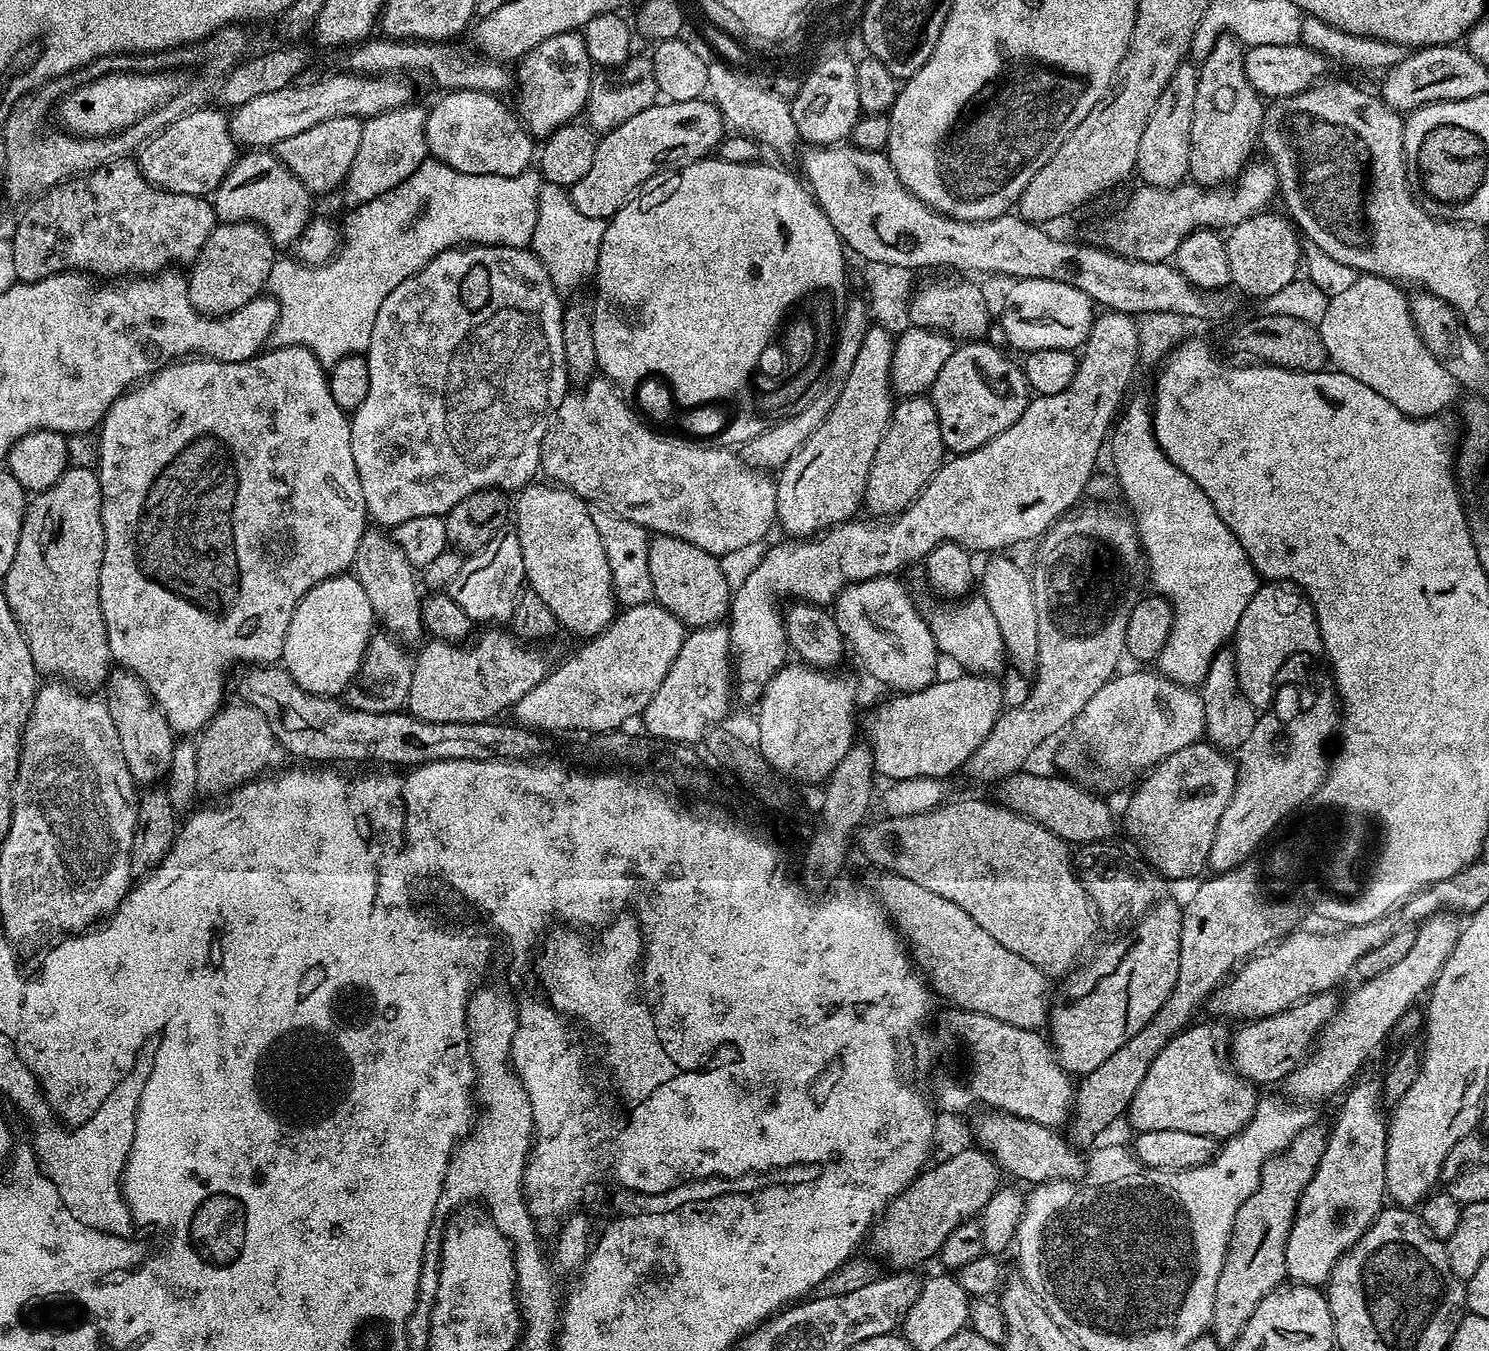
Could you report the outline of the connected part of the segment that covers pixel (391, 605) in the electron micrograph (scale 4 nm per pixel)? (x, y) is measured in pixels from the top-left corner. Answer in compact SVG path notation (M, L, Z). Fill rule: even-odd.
M365 531L362 542L358 542L358 554L354 565L355 578L362 586L362 590L366 590L366 598L370 598L373 617L379 623L381 620L393 637L401 641L416 640L420 632L422 633L420 618L422 595L420 596L421 589L418 587L418 576L414 571L414 565L408 561L402 549L394 543L387 531L372 531Z

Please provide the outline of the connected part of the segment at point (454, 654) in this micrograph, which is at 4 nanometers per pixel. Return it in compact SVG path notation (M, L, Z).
M488 630L484 637L481 638L477 644L468 646L457 646L455 643L446 640L437 640L435 638L429 639L429 644L421 650L420 653L415 654L414 663L412 666L412 677L410 678L410 694L408 695L408 702L406 705L407 711L425 722L440 722L446 724L448 722L462 722L463 724L483 724L485 722L492 722L497 719L499 712L515 709L516 703L522 698L522 694L530 694L530 690L534 690L534 686L538 686L538 682L542 682L546 675L546 667L544 668L544 660L536 652L531 652L531 647L525 646L521 641L517 640L508 630Z

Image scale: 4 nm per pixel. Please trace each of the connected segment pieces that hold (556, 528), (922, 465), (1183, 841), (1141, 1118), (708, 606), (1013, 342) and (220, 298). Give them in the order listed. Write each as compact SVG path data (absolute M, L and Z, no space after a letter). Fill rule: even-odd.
M533 482L527 488L519 489L517 495L520 497L516 500L514 530L522 542L524 578L530 591L538 594L538 598L542 598L546 606L550 606L561 629L569 628L570 631L582 636L581 638L591 638L603 632L618 612L610 562L607 560L603 540L588 513L589 505L581 496L576 496L566 488L544 484Z
M927 395L901 399L893 407L882 442L878 442L866 482L863 507L869 508L876 518L895 517L912 505L945 459L946 449L942 442L942 430L938 426L938 410L934 410L931 399Z
M1207 742L1182 746L1182 750L1174 750L1174 754L1160 761L1139 781L1140 789L1128 804L1129 834L1140 843L1143 859L1169 881L1199 877L1199 872L1208 868L1210 846L1214 842L1222 810L1226 810L1236 785L1236 764L1227 759L1231 760L1221 749Z
M1199 1022L1179 1032L1173 1040L1150 1062L1150 1070L1146 1070L1146 1078L1142 1078L1142 1086L1128 1103L1126 1120L1133 1124L1136 1132L1146 1130L1186 1130L1186 1134L1206 1134L1217 1138L1231 1138L1237 1135L1250 1122L1256 1112L1258 1099L1257 1089L1231 1067L1224 1068L1220 1056L1216 1053L1216 1040L1212 1032Z
M656 534L650 541L650 582L655 603L670 610L670 614L689 629L710 628L721 623L730 612L730 588L728 592L728 580L720 569L721 561L682 538Z
M1017 279L1016 284L1008 292L1008 297L1004 300L1004 317L1002 323L1004 333L1009 345L1014 349L1024 348L1025 353L1034 350L1046 350L1047 348L1067 348L1076 350L1088 339L1092 322L1094 319L1094 301L1082 290L1074 286L1066 286L1066 282L1054 282L1053 280L1022 280Z
M217 223L187 273L188 297L203 316L223 318L237 312L265 291L268 275L278 259L277 249L256 224Z

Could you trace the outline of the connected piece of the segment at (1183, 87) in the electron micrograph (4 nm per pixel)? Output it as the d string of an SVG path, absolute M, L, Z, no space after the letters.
M1181 63L1180 69L1166 82L1166 90L1162 90L1162 98L1154 106L1150 118L1146 122L1146 130L1142 130L1142 142L1138 142L1138 158L1136 172L1143 183L1157 188L1171 188L1185 183L1190 166L1190 122L1194 118L1194 94L1196 93L1196 78L1198 68L1195 63Z

